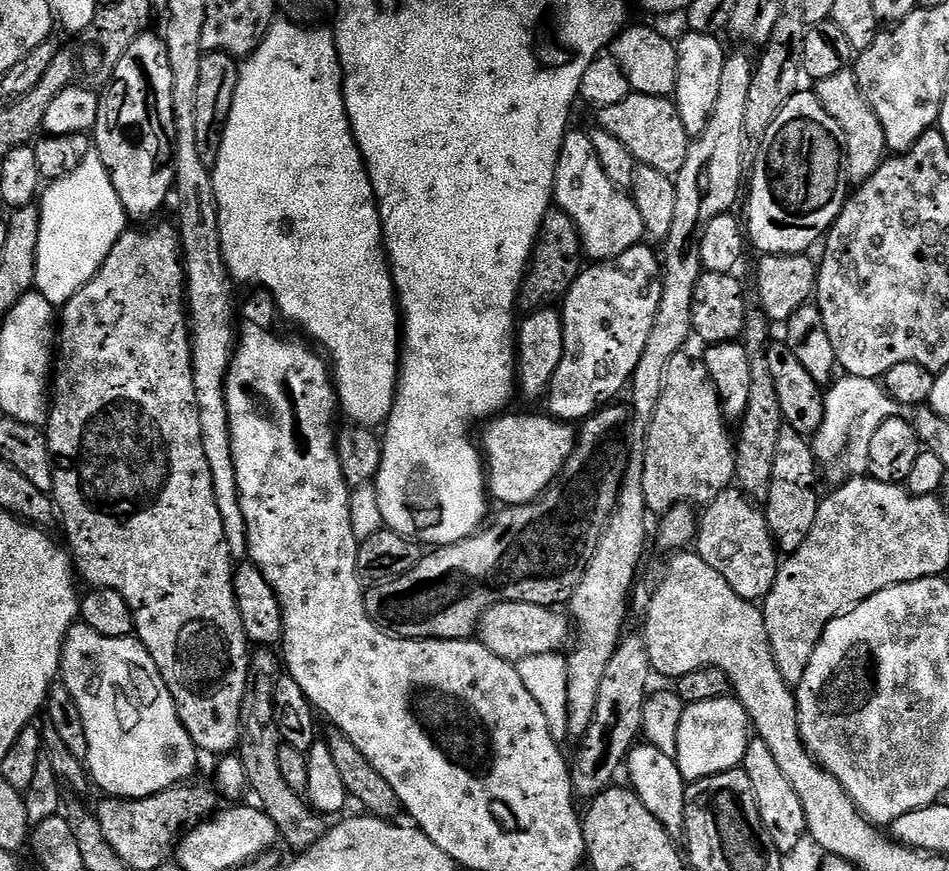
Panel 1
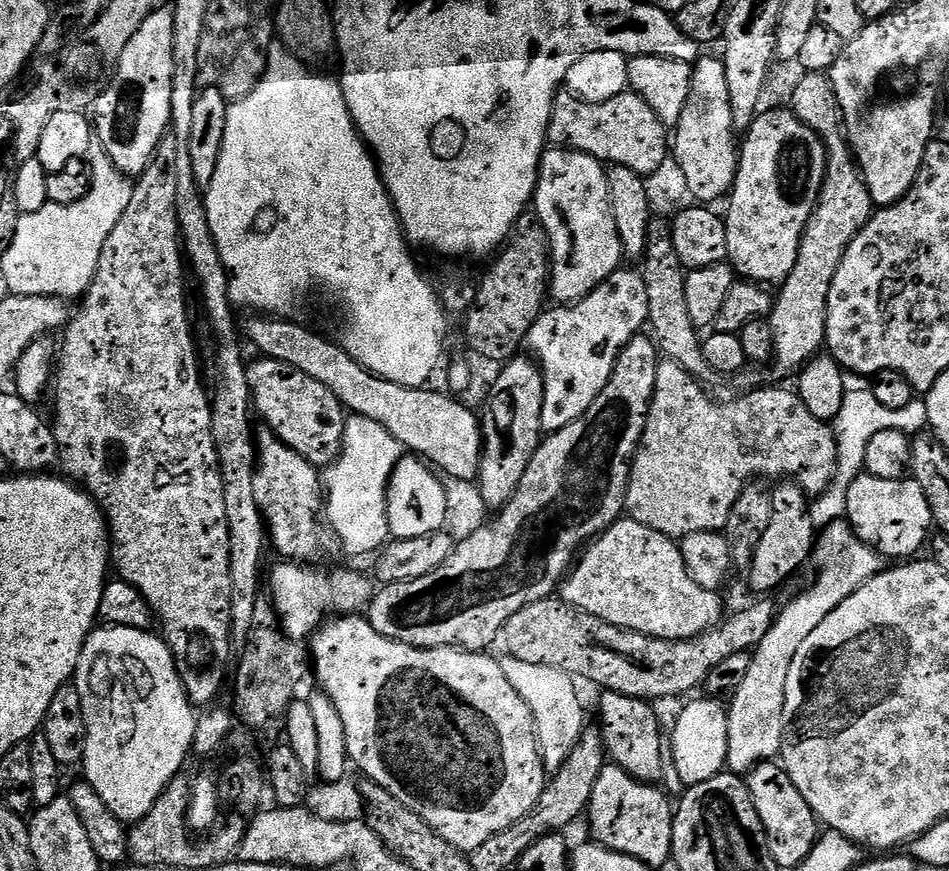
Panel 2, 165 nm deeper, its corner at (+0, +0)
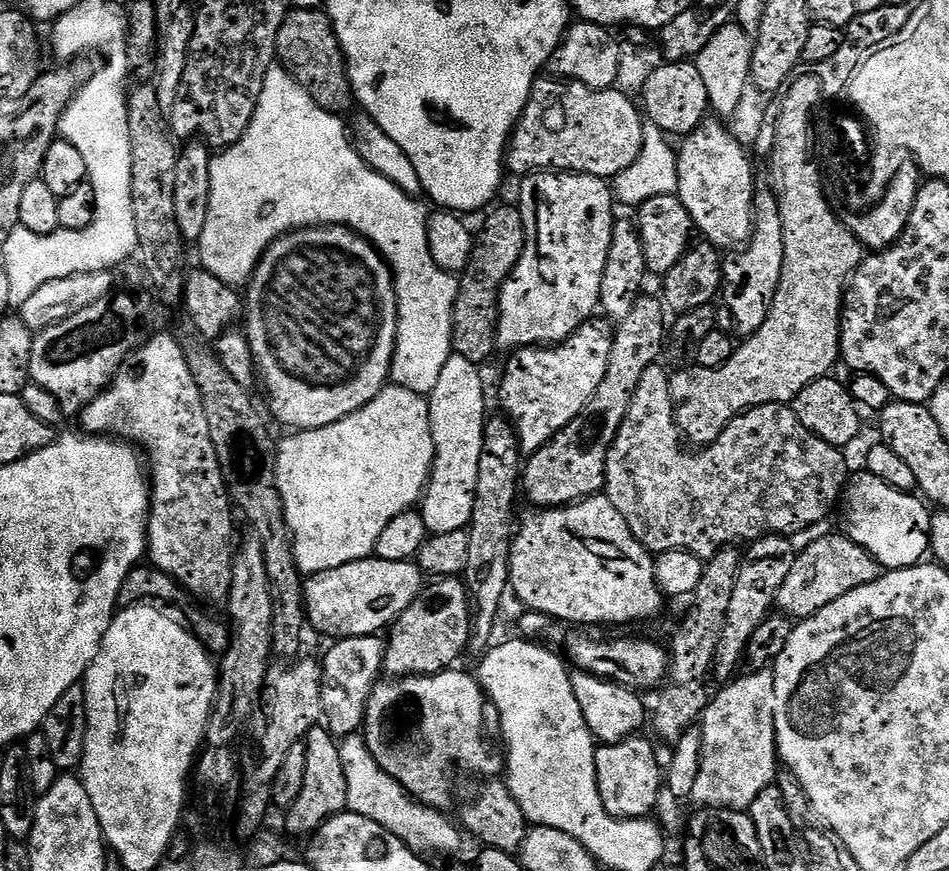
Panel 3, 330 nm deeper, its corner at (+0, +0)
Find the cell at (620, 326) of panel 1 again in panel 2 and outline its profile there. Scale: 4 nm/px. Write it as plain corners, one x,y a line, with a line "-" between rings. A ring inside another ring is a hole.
617,270
606,278
590,295
577,300
571,306
552,306
540,313
530,326
526,348
538,361
540,371
544,374
544,397
542,398
542,426
544,432
551,434
570,426
602,394
602,386
610,382
610,374
614,370
614,362
618,362
618,354
630,342
630,338
641,335
648,322
648,303
646,302
646,282
639,271
624,272

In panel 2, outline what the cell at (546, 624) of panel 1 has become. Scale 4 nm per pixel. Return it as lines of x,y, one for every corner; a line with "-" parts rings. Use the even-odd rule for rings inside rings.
549,598
530,602
530,606
522,606
514,618
504,628
502,633
503,643
508,643
507,651
518,662
534,662
545,664
554,670
562,670
568,676
589,680
597,684
604,692
617,692
633,696
639,700
654,701
667,696
683,697
684,692
692,692
703,685
704,680
719,666
730,654
751,653
766,638
766,630
776,621
778,604
772,598
760,598
757,604
736,612
732,617
721,619
715,628
707,628
702,634
698,634
692,640
663,640
647,636
634,630
626,630
614,626
610,622
602,622
602,618
594,618
594,614
586,614
582,609
565,604
563,599

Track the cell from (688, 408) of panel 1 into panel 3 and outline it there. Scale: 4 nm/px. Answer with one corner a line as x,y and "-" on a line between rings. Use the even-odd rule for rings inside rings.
657,362
646,366
646,371
642,373
642,378
638,381
638,390
634,390
630,410
626,410
626,418
622,422
614,442
608,447
606,474
604,475
602,489
603,495
608,497
608,500
614,506
614,510
618,510
618,514
622,514
622,518
626,518
626,526
632,531
634,538
641,546
647,548
653,554
684,548
688,552
693,552
699,560
707,562
710,558
714,558
714,554
718,554
718,550
740,542
736,540
751,542
769,534
801,532
804,528
809,528
812,524
827,520
833,515
835,506
843,495
844,485
846,485
850,476
844,456
846,454
841,449
834,447
822,438
818,438
810,430
806,430
806,426
802,426
802,422
798,422
798,414
794,414
794,410
789,405
763,404
757,408
751,408
748,412
743,412
738,418
734,418
725,426
720,437
712,444
701,447
699,450
689,450
682,443
680,427
676,424
676,407
670,394
670,376
667,371
664,373
662,365
663,363

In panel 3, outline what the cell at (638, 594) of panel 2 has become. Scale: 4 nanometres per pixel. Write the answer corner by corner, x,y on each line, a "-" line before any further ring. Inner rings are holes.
603,494
587,496
586,499
578,500
575,504
562,508
540,510
535,514
537,516
528,516
521,524
519,521
518,527
515,529
512,538
512,553
510,554
510,574
508,575
511,591
513,593
516,591
517,598
525,604
523,607
527,611
541,612
552,617
556,622
565,620
566,623
572,624
568,626
604,626
600,624
632,624
635,620
648,620
663,610
666,597
660,591
656,581
656,562
653,553
636,541
634,534
626,526
626,518
622,518
622,514
618,514
618,510
614,510
614,506
607,496

